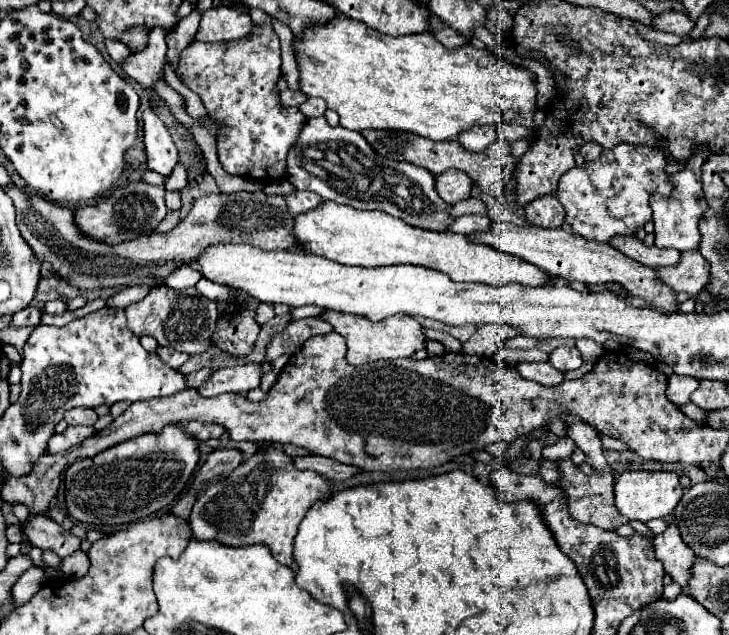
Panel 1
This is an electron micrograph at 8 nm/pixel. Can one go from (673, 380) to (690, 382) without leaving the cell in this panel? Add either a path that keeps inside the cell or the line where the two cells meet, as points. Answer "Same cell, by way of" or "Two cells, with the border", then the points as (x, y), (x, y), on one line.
Same cell, by way of (680, 387)

